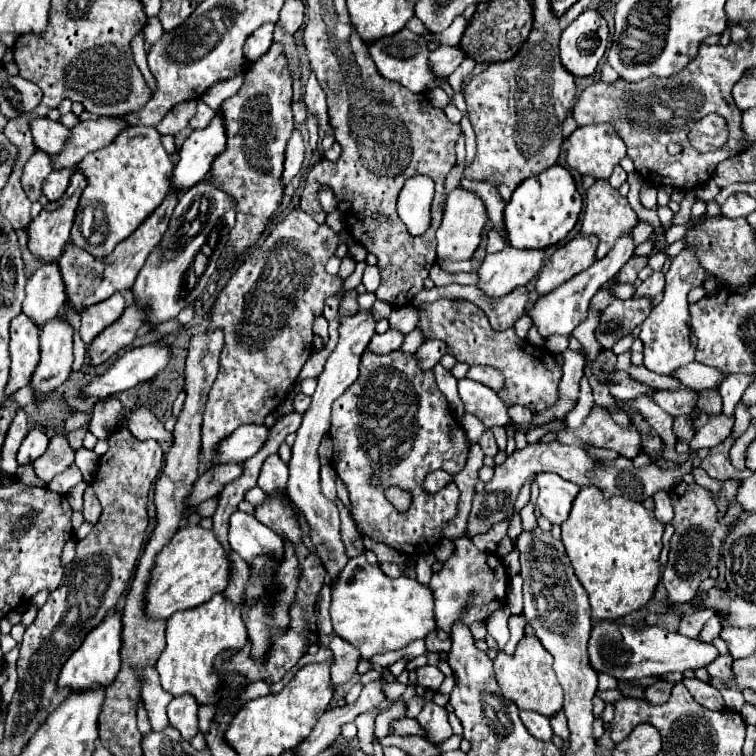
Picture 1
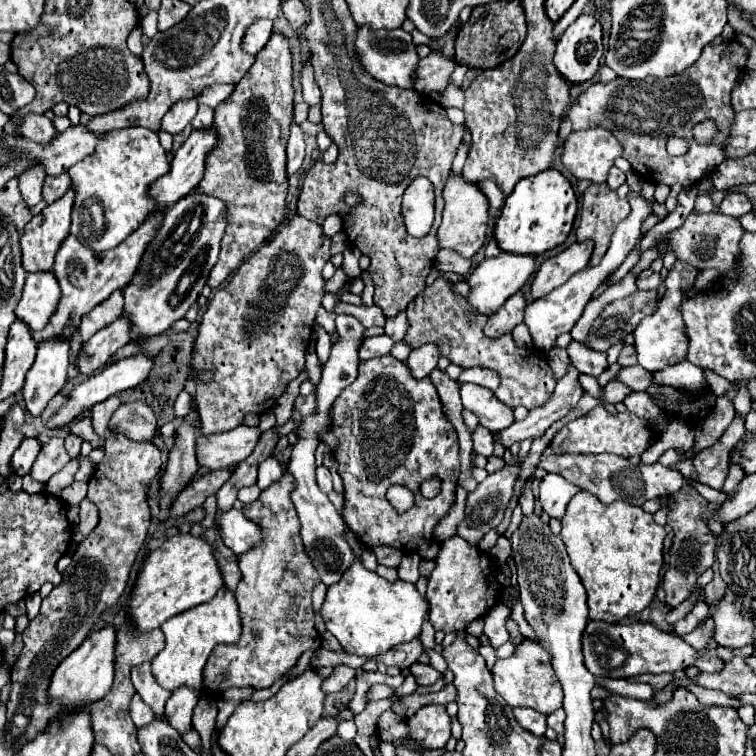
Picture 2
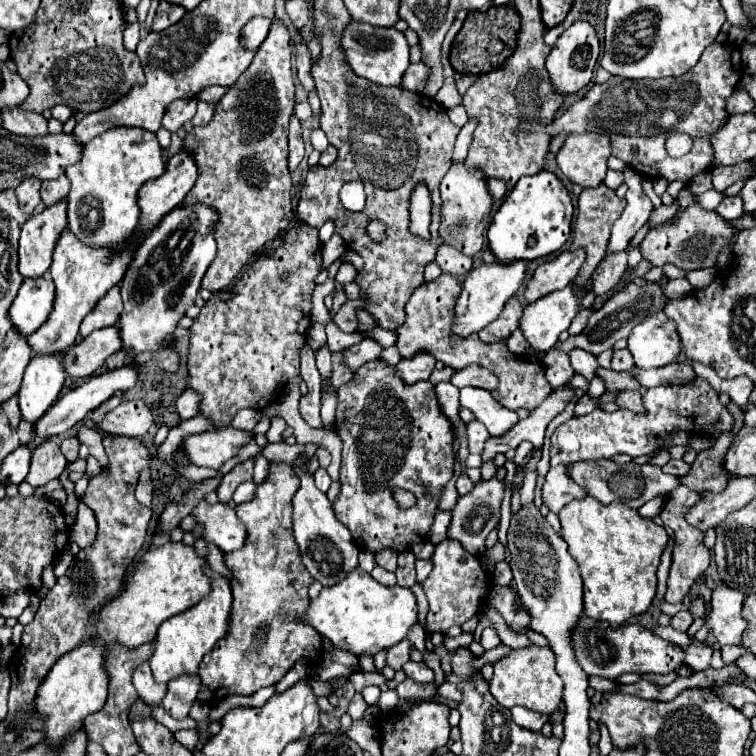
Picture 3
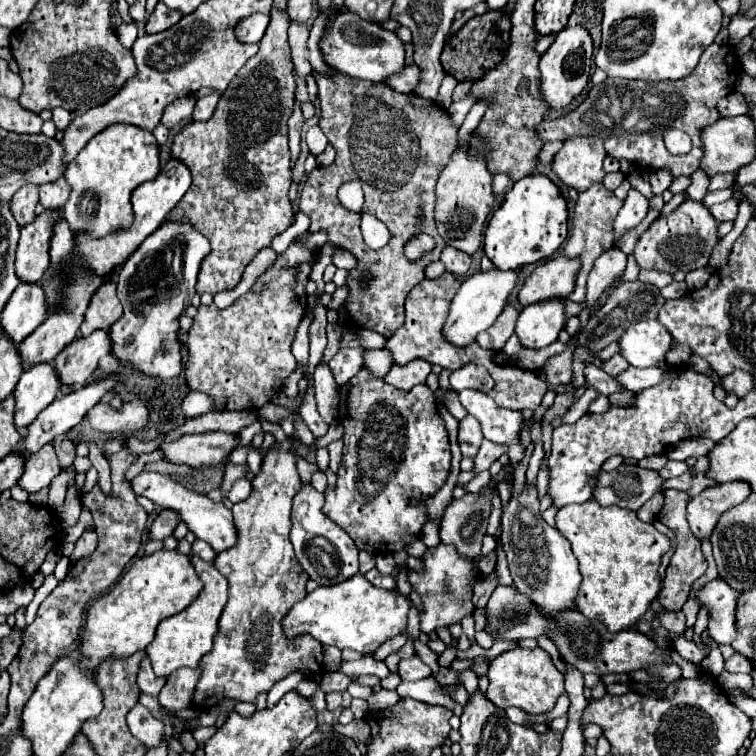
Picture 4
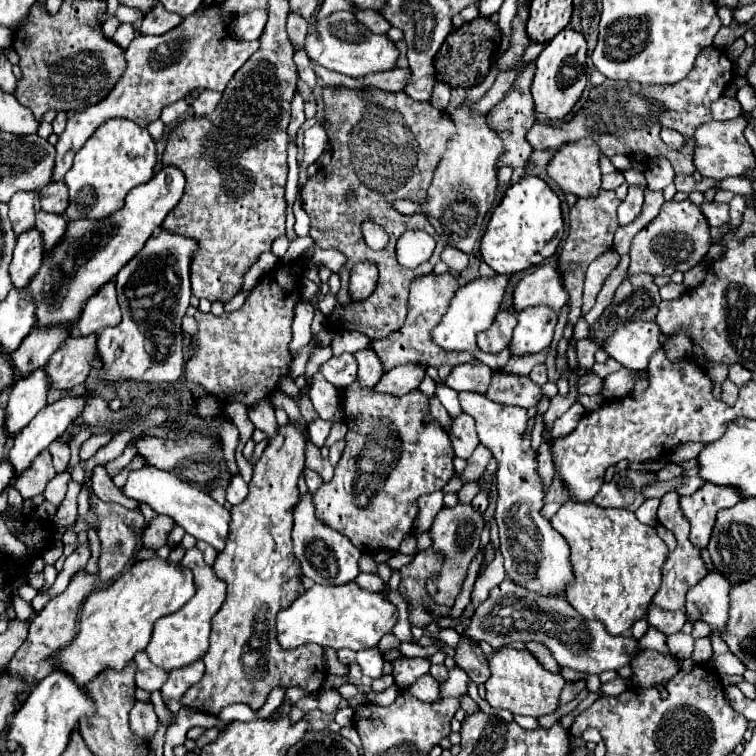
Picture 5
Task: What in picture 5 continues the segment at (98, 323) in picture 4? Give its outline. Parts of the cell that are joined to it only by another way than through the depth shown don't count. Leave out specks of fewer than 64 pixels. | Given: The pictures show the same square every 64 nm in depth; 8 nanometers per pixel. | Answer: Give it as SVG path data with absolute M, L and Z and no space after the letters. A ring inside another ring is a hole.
M108 282L104 284L104 288L100 288L98 294L94 294L86 302L84 312L78 320L78 330L82 336L88 336L108 326L116 326L120 324L120 320L122 320L122 314L116 300L116 288L114 288L114 282Z

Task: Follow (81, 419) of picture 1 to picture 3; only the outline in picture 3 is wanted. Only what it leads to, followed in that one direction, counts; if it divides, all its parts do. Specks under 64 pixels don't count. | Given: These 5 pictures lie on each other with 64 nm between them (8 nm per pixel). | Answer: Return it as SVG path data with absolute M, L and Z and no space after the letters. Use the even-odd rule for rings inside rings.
M80 426L80 428L78 428L78 440L88 446L90 456L94 456L94 458L100 462L102 468L108 468L108 460L106 460L104 446L102 446L102 436L100 436L98 430L88 428L88 426Z

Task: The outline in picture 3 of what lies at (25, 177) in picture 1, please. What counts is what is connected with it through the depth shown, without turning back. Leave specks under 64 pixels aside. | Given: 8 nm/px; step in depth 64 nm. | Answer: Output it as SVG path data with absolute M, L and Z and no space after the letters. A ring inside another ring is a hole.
M26 178L18 188L16 188L16 198L20 200L22 212L30 218L36 204L40 202L40 180L36 178Z

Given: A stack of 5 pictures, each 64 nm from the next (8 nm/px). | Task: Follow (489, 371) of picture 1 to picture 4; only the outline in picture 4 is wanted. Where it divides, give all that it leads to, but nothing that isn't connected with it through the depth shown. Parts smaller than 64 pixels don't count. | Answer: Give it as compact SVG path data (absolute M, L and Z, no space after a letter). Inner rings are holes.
M466 364L460 370L454 370L450 374L450 384L456 392L466 390L466 388L474 388L474 390L480 390L480 392L490 392L492 386L494 386L494 380L484 366Z

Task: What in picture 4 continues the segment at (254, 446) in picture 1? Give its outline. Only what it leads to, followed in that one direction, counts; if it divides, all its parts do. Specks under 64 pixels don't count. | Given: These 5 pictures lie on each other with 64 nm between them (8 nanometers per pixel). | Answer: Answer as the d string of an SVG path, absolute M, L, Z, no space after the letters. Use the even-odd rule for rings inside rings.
M206 432L206 434L184 434L174 442L160 442L164 460L170 464L188 464L188 466L214 466L228 458L232 448L240 440L226 432Z

